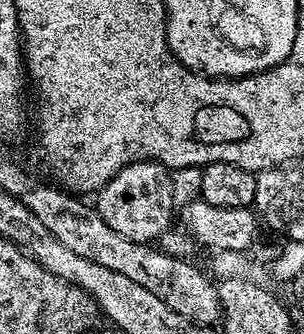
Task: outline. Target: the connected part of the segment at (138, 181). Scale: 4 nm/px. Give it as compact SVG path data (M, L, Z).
M134 161L121 167L121 171L117 171L117 175L113 175L113 179L98 190L98 197L97 208L101 219L105 219L113 231L137 243L155 243L166 229L172 228L171 216L177 213L171 173L158 161Z

